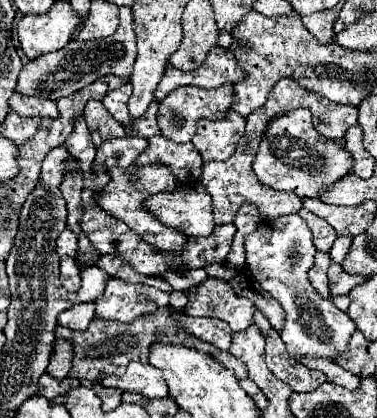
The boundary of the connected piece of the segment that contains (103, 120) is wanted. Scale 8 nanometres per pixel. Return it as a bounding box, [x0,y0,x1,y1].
[84,100,126,148]

